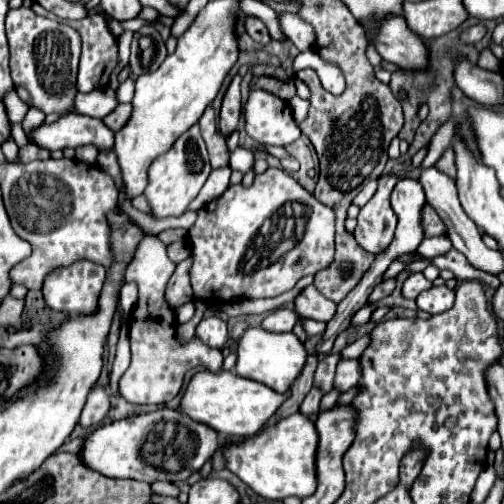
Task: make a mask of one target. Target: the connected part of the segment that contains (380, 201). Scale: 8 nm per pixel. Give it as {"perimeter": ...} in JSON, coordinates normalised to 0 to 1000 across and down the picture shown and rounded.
{"perimeter":[[[766,343],[750,351],[750,379],[714,415],[710,446],[702,454],[706,478],[734,502],[754,502],[770,490],[786,454],[786,423],[774,415],[774,383],[786,367],[786,347]]]}

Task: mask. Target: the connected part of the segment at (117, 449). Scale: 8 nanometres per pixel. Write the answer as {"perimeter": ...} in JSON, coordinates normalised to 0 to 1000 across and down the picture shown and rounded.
{"perimeter":[[[310,812],[282,823],[218,835],[198,843],[167,867],[155,895],[159,915],[210,946],[270,950],[286,958],[310,954],[365,954],[389,938],[425,899],[433,883],[433,859],[413,843],[381,835],[353,812]]]}

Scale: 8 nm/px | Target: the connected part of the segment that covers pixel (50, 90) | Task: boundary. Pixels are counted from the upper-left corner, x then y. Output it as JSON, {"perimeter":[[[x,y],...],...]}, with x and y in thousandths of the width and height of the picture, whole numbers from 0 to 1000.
{"perimeter":[[[56,14],[16,22],[12,69],[20,85],[20,153],[36,192],[91,228],[131,224],[151,188],[159,69],[139,50],[79,34]]]}

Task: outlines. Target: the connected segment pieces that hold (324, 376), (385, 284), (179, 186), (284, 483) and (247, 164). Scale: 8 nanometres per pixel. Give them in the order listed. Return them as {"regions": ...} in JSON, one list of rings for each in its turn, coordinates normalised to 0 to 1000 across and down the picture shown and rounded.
{"regions":[[[[651,700],[651,704],[631,720],[627,748],[623,748],[623,764],[635,768],[643,780],[651,780],[651,776],[659,772],[659,752],[663,752],[663,736],[667,736],[671,716],[675,716],[675,704],[671,704],[671,700]]],[[[766,554],[766,558],[758,558],[758,562],[750,565],[750,581],[738,581],[738,585],[730,589],[730,601],[742,601],[742,597],[754,597],[754,593],[770,589],[770,585],[782,577],[782,569],[786,569],[786,554]]],[[[381,248],[373,260],[365,260],[337,300],[317,308],[294,335],[294,367],[286,375],[286,391],[294,395],[306,431],[353,431],[369,419],[377,399],[393,387],[405,359],[417,347],[417,319],[413,300],[397,264],[397,248]]],[[[599,819],[552,831],[524,859],[468,875],[444,891],[448,931],[496,962],[516,986],[560,994],[563,986],[611,986],[627,974],[627,883],[631,859],[623,839]]],[[[468,292],[460,304],[456,304],[456,335],[472,335],[480,343],[488,343],[504,323],[504,308],[500,300],[492,296],[480,296],[480,292]]]]}

